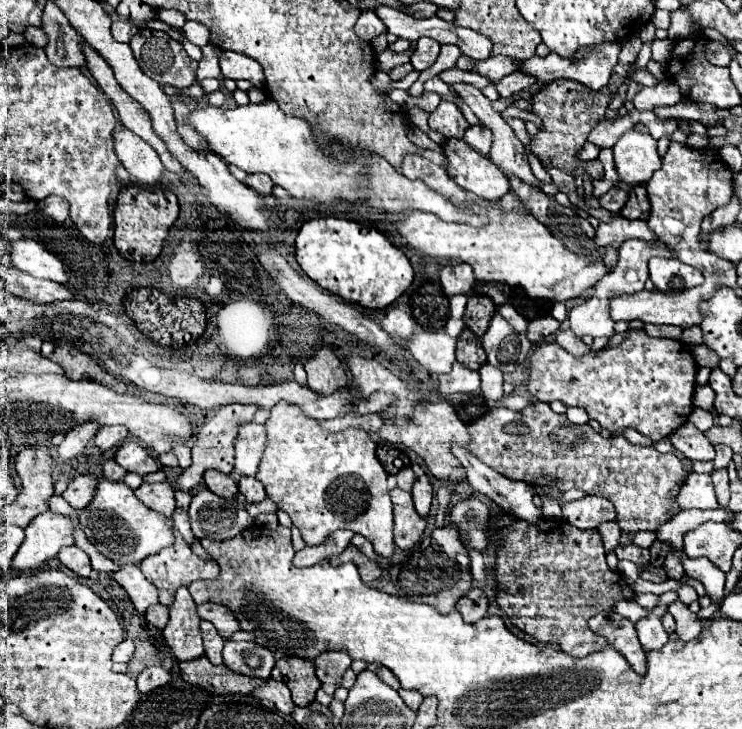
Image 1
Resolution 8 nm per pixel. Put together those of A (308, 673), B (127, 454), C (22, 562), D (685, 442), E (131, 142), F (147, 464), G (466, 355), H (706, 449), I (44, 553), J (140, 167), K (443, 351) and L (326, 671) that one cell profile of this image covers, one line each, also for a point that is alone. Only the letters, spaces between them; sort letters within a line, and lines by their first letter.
A
B F
C I
D H
E J
G
K
L

